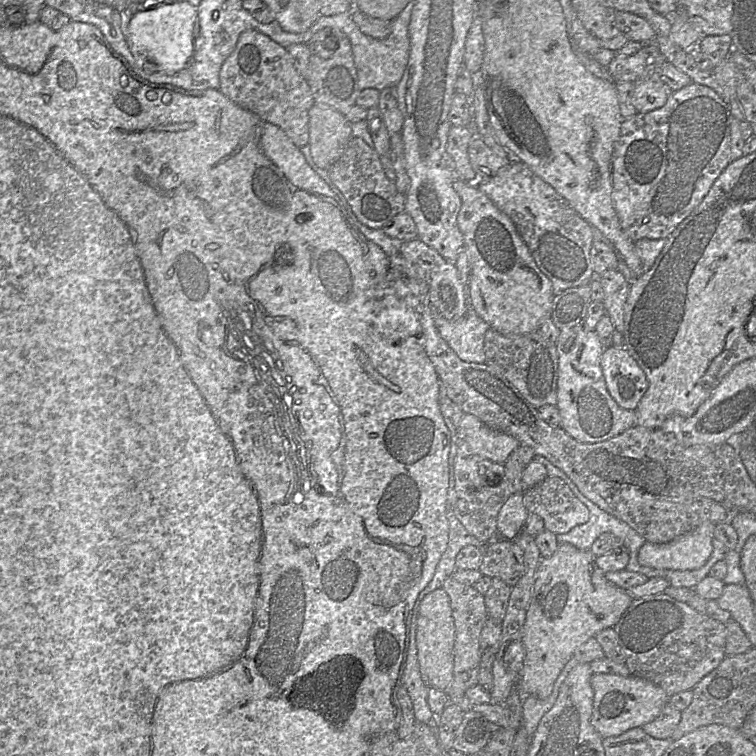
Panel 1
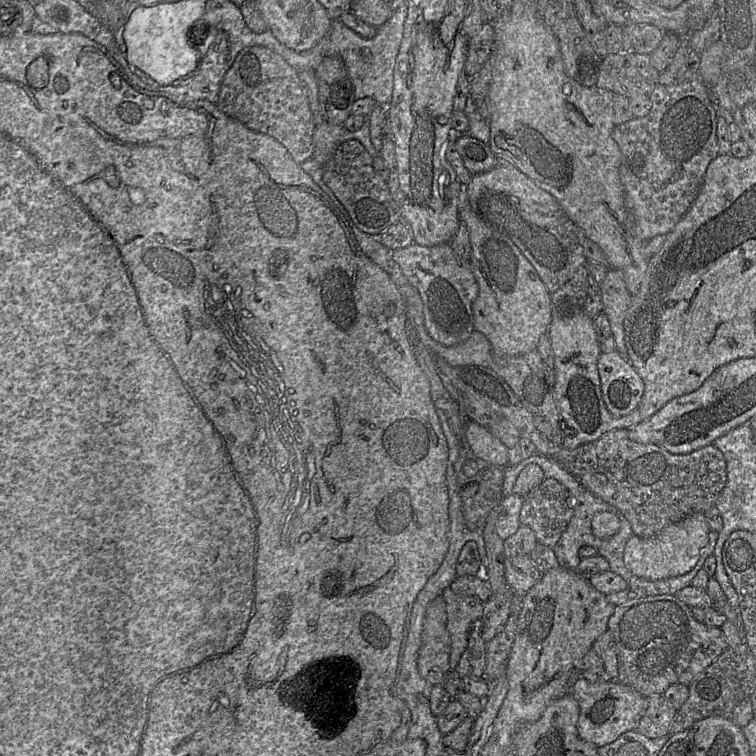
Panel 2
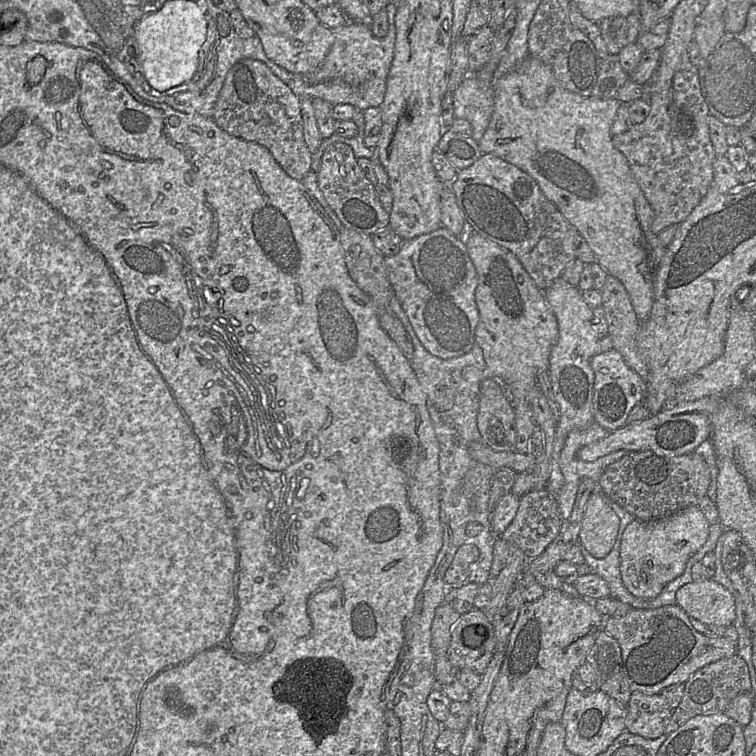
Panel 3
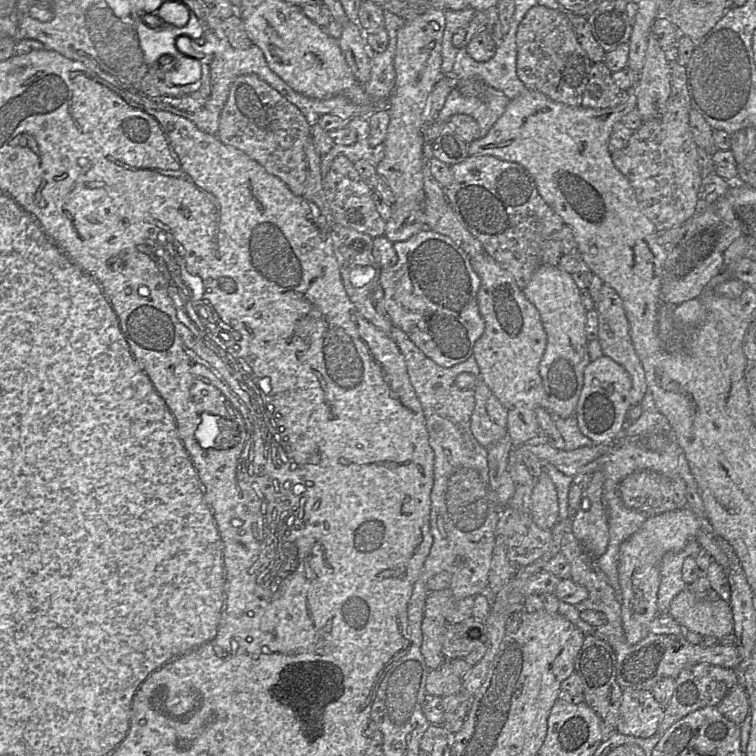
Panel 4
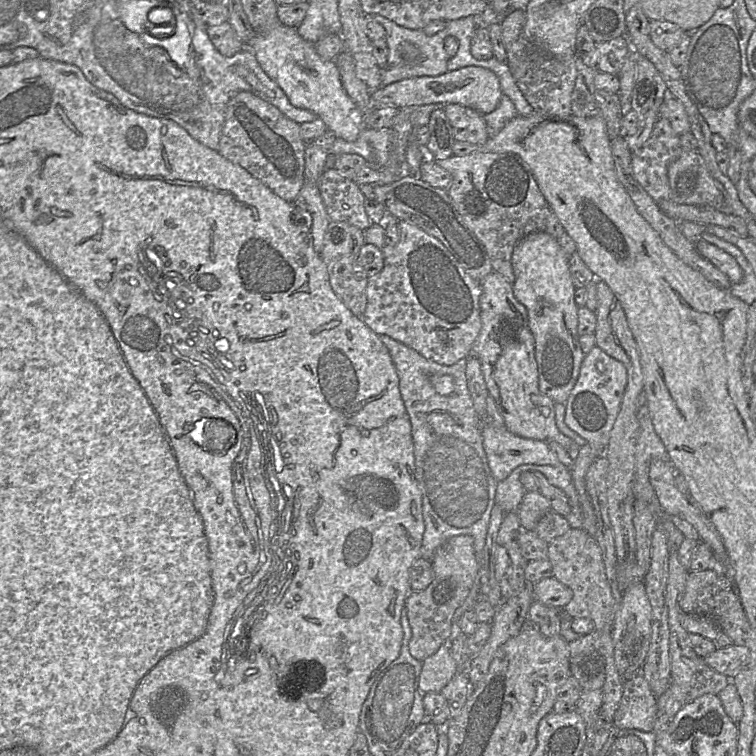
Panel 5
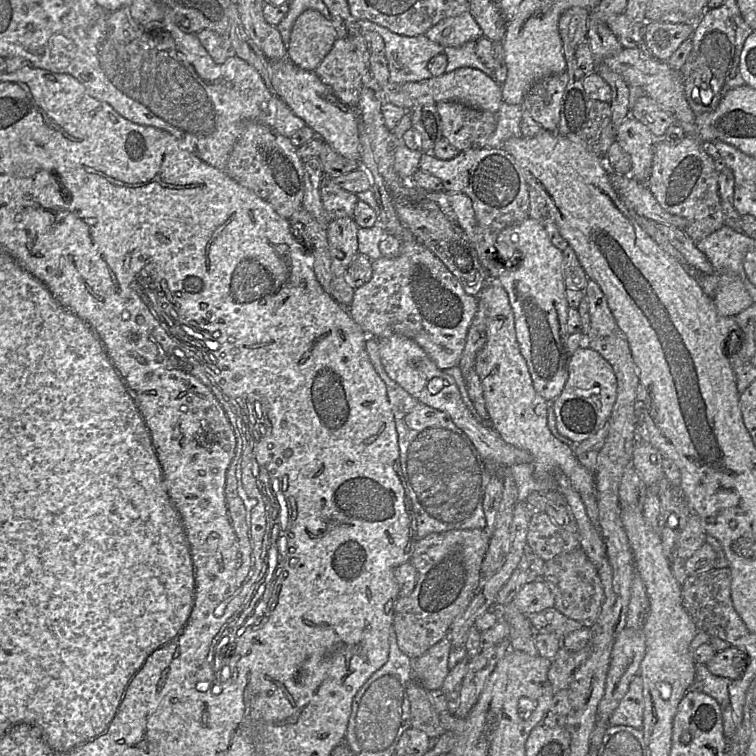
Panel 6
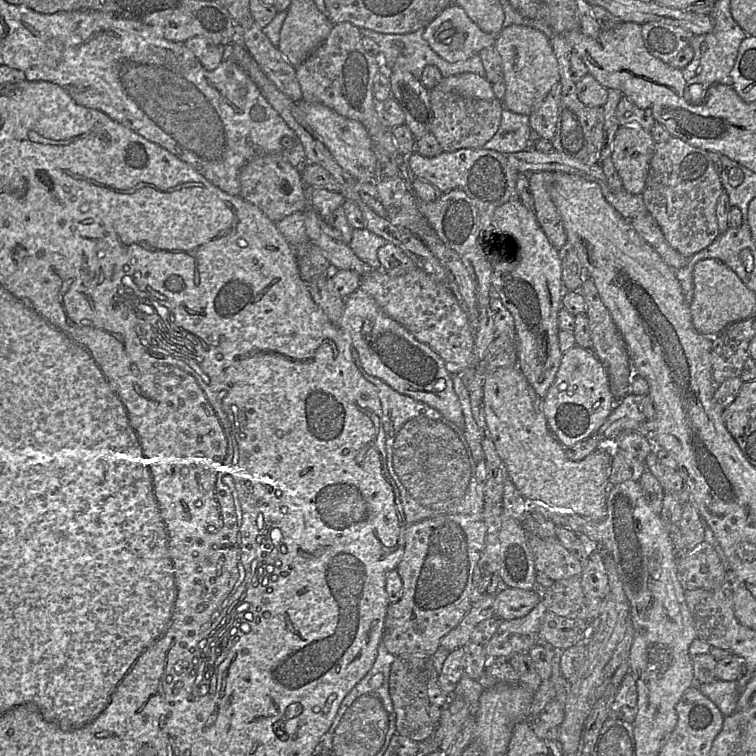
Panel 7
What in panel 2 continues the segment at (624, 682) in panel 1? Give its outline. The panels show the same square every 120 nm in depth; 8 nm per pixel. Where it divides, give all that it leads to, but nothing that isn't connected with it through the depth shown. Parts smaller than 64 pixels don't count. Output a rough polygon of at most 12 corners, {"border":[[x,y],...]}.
{"border":[[580,678],[578,735],[597,747],[636,730],[645,696]]}

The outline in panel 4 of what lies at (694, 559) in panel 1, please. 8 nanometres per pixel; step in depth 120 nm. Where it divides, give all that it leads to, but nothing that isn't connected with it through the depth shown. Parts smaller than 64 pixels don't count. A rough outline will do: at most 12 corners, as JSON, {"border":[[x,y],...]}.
{"border":[[688,507],[648,517],[619,548],[633,645],[660,613],[660,563],[701,528]]}

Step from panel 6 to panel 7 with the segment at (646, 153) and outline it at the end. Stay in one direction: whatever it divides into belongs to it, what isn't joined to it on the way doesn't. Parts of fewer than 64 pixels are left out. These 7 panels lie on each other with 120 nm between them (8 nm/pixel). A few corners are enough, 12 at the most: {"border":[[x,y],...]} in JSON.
{"border":[[620,126],[611,159],[623,189],[642,194],[654,153],[651,133]]}

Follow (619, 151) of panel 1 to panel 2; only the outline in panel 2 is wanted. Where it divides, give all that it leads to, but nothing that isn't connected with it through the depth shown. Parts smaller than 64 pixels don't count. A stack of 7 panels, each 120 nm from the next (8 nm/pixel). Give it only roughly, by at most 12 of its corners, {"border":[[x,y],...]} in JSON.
{"border":[[687,64],[650,112],[616,125],[620,179],[643,241],[673,230],[719,155],[719,109]]}

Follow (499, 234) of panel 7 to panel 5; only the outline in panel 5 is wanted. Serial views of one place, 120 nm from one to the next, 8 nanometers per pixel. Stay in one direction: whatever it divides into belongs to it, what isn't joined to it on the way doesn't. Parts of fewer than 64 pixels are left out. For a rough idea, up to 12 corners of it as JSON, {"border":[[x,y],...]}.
{"border":[[554,237],[517,243],[539,389],[565,404],[585,357],[568,256]]}

